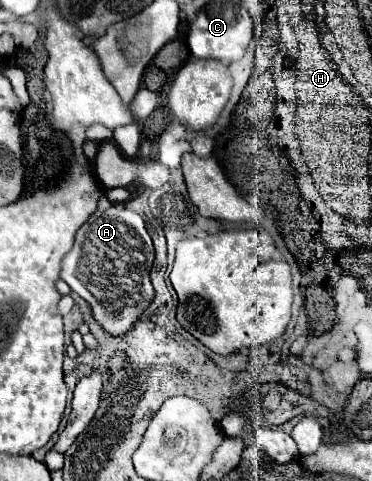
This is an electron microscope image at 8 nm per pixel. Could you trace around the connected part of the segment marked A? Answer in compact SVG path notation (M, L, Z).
M112 203L108 209L92 213L78 229L74 247L62 259L60 279L92 305L94 319L108 333L122 335L134 325L138 313L142 313L154 299L154 289L148 277L152 261L154 247L144 219L122 203Z

